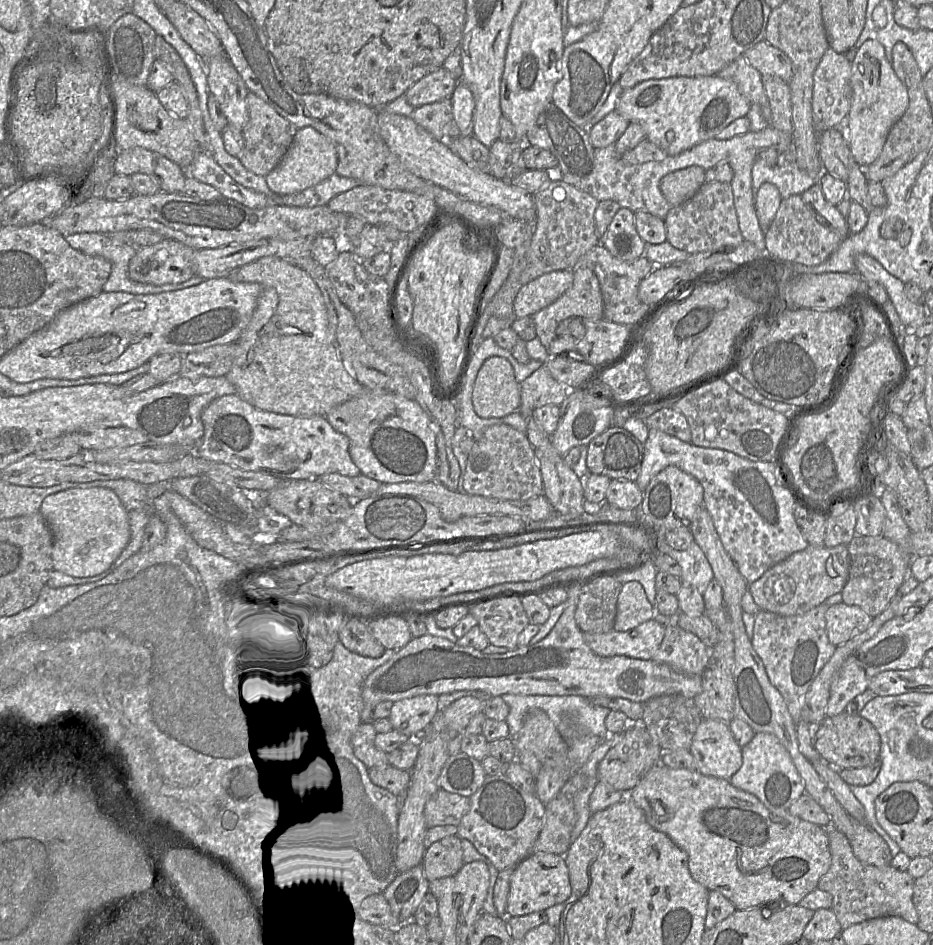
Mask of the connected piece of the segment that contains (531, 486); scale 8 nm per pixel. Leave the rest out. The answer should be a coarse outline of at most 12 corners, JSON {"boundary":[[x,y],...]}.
{"boundary":[[488,427],[457,491],[527,500],[543,494],[526,434]]}

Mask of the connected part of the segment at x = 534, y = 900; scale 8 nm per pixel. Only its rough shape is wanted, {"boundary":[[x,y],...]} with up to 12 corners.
{"boundary":[[530,854],[510,878],[507,917],[564,903],[563,856]]}

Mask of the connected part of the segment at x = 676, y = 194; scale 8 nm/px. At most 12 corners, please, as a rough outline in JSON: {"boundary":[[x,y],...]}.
{"boundary":[[690,166],[665,175],[662,194],[672,208],[691,199],[706,170]]}

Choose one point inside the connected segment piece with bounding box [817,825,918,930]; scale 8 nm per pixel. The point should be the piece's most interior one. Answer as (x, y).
(860, 892)

